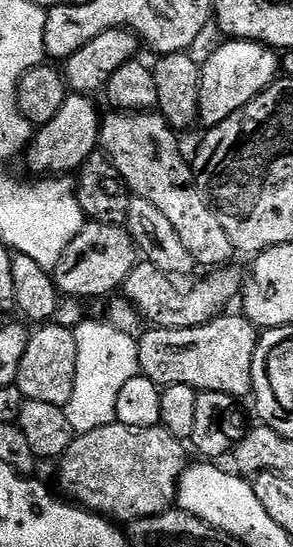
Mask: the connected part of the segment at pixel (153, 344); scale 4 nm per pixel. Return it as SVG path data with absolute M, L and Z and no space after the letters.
M224 313L205 325L196 327L151 327L138 336L139 370L160 388L189 385L196 391L250 396L253 353L260 332L242 314Z

